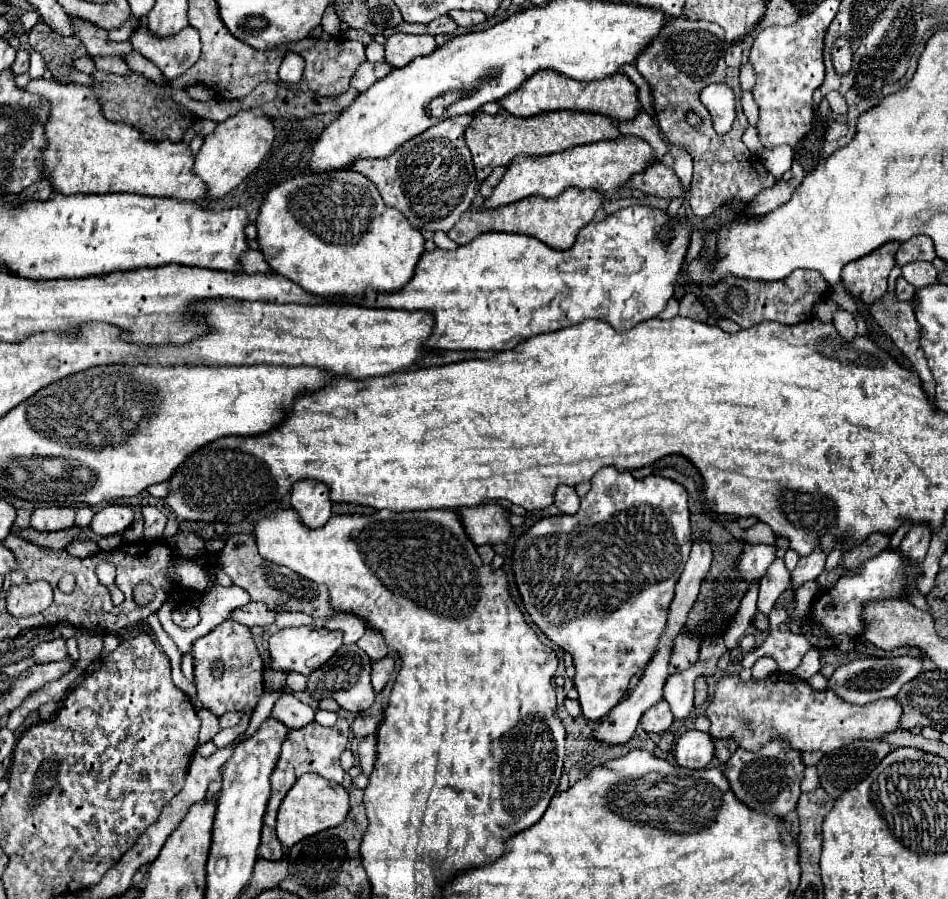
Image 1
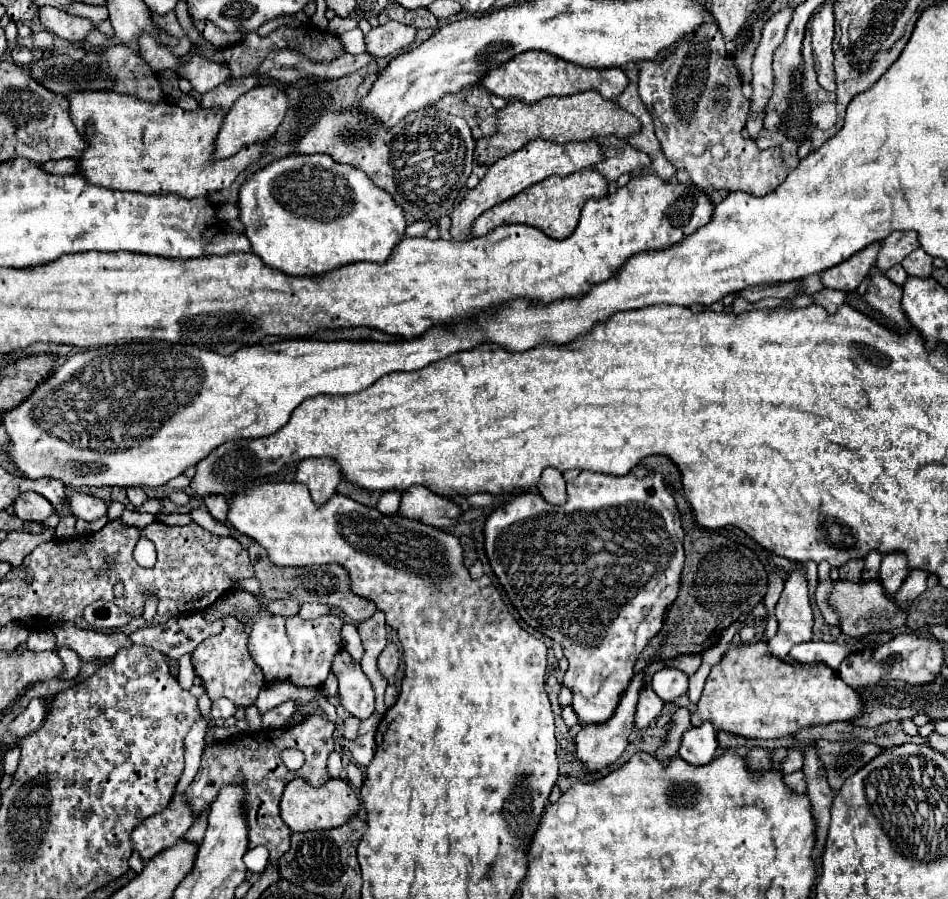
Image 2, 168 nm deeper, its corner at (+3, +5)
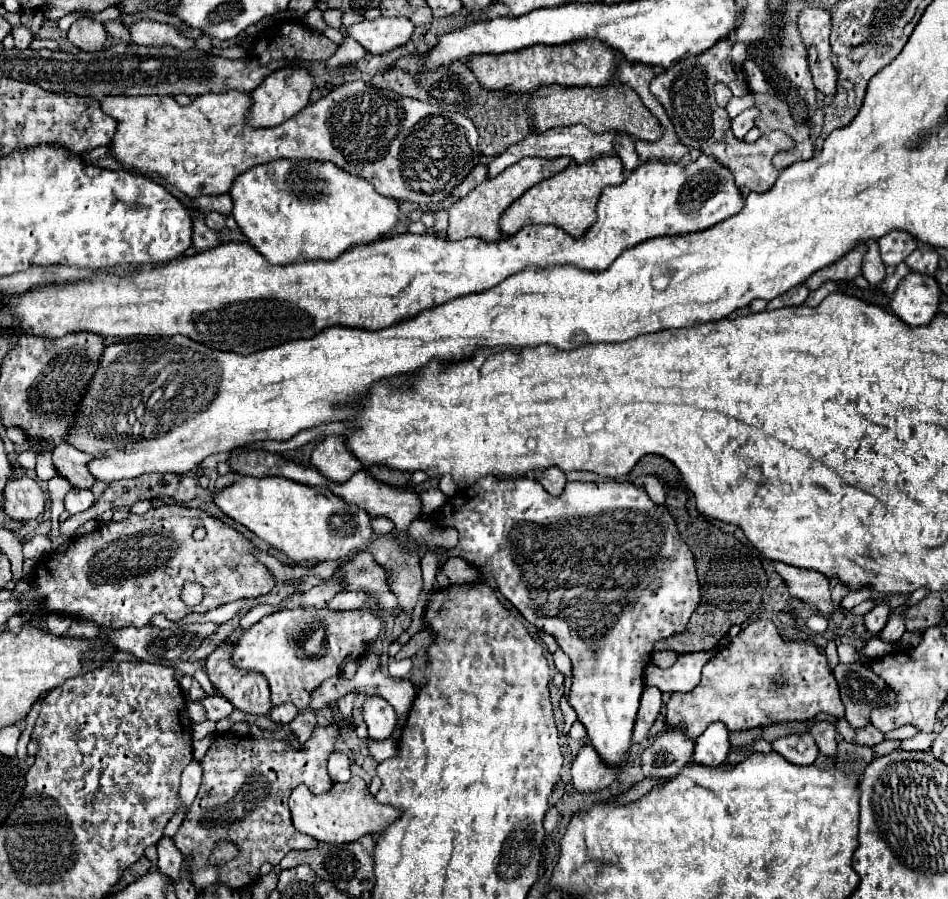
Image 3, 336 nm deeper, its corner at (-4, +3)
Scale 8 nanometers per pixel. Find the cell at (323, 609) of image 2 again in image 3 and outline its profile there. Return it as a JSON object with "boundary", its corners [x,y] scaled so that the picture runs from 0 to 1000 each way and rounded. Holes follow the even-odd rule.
{"boundary":[[[365,657],[365,660],[357,660],[348,666],[346,677],[348,680],[365,680],[365,677],[380,677],[386,671],[386,662],[382,662],[380,657]]]}

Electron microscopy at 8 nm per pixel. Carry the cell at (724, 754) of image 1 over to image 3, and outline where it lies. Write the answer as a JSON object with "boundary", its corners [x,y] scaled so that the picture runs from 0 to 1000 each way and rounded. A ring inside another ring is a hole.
{"boundary":[[[791,811],[791,813],[778,813],[778,815],[770,815],[770,826],[774,831],[789,831],[793,826],[797,826],[800,822],[804,822],[804,811]]]}

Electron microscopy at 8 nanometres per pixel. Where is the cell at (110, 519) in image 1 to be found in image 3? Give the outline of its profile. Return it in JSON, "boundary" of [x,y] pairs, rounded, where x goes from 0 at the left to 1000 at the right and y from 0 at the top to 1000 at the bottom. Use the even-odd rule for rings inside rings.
{"boundary":[[[76,542],[74,548],[68,555],[68,562],[76,573],[82,573],[82,571],[86,571],[86,568],[91,568],[91,566],[95,566],[99,562],[99,551],[97,551],[95,544]]]}

